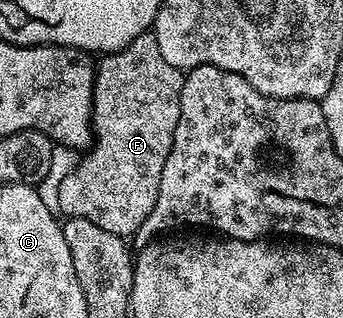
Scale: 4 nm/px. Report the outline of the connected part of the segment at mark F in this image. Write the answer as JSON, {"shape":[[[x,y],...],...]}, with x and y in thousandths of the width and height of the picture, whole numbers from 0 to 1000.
{"shape":[[[443,104],[391,116],[379,142],[353,160],[306,170],[294,186],[303,189],[277,201],[280,252],[268,283],[274,447],[254,465],[216,544],[201,544],[192,569],[181,569],[181,594],[169,594],[172,673],[204,689],[251,682],[251,695],[321,733],[382,745],[414,695],[437,682],[437,657],[449,657],[449,632],[461,632],[472,531],[484,519],[484,494],[496,494],[501,421],[507,406],[519,406],[536,236],[528,214],[496,204],[496,192],[472,179],[472,154],[461,154],[461,129]]]}

